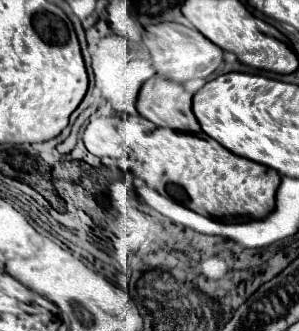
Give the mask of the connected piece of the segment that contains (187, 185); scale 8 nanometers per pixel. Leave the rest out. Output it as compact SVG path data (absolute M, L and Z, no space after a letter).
M158 129L150 135L150 139L154 141L154 155L158 155L158 163L164 163L164 171L170 175L170 187L184 189L188 197L186 207L192 211L208 217L250 215L254 219L264 219L270 211L274 211L276 191L280 185L280 175L276 170L238 157L210 137Z

